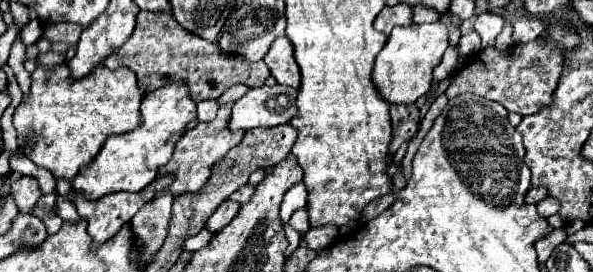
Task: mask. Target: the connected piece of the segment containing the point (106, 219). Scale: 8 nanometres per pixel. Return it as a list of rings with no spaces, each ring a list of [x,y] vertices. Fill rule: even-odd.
[[[165,174],[165,176],[159,176],[157,180],[153,180],[149,186],[145,186],[145,190],[139,190],[139,192],[135,192],[135,194],[131,194],[131,192],[113,192],[113,194],[105,194],[105,196],[101,196],[101,198],[97,198],[97,200],[87,200],[87,198],[83,198],[83,194],[77,192],[77,190],[73,190],[73,186],[71,186],[69,182],[57,182],[57,192],[59,192],[61,196],[73,196],[73,198],[75,198],[73,202],[75,202],[75,206],[77,206],[79,216],[87,220],[87,232],[89,232],[89,236],[91,236],[93,242],[95,242],[93,246],[99,246],[99,244],[103,244],[105,240],[109,240],[111,236],[115,236],[115,234],[121,230],[121,226],[127,224],[127,222],[135,216],[135,212],[137,212],[145,202],[149,202],[151,198],[155,198],[155,194],[161,192],[161,190],[165,190],[171,182],[173,182],[173,174]]]

